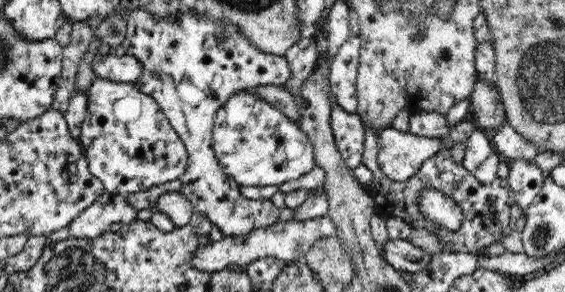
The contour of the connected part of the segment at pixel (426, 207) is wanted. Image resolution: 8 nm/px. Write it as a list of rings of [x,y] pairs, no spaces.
[[[425,189],[419,197],[419,202],[421,202],[421,212],[429,220],[433,220],[435,224],[445,226],[449,230],[459,229],[464,218],[461,208],[444,193]]]

